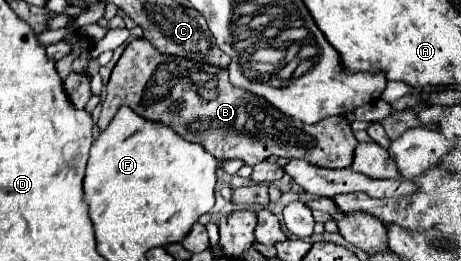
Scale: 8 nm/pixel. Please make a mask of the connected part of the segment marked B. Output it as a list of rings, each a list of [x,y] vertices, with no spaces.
[[[143,38],[127,44],[111,72],[99,116],[101,130],[105,130],[121,104],[131,106],[143,118],[175,128],[191,142],[203,144],[215,158],[241,158],[251,166],[275,154],[301,158],[321,168],[347,168],[357,146],[345,116],[329,116],[311,126],[297,122],[263,98],[231,86],[225,70],[161,54]]]

